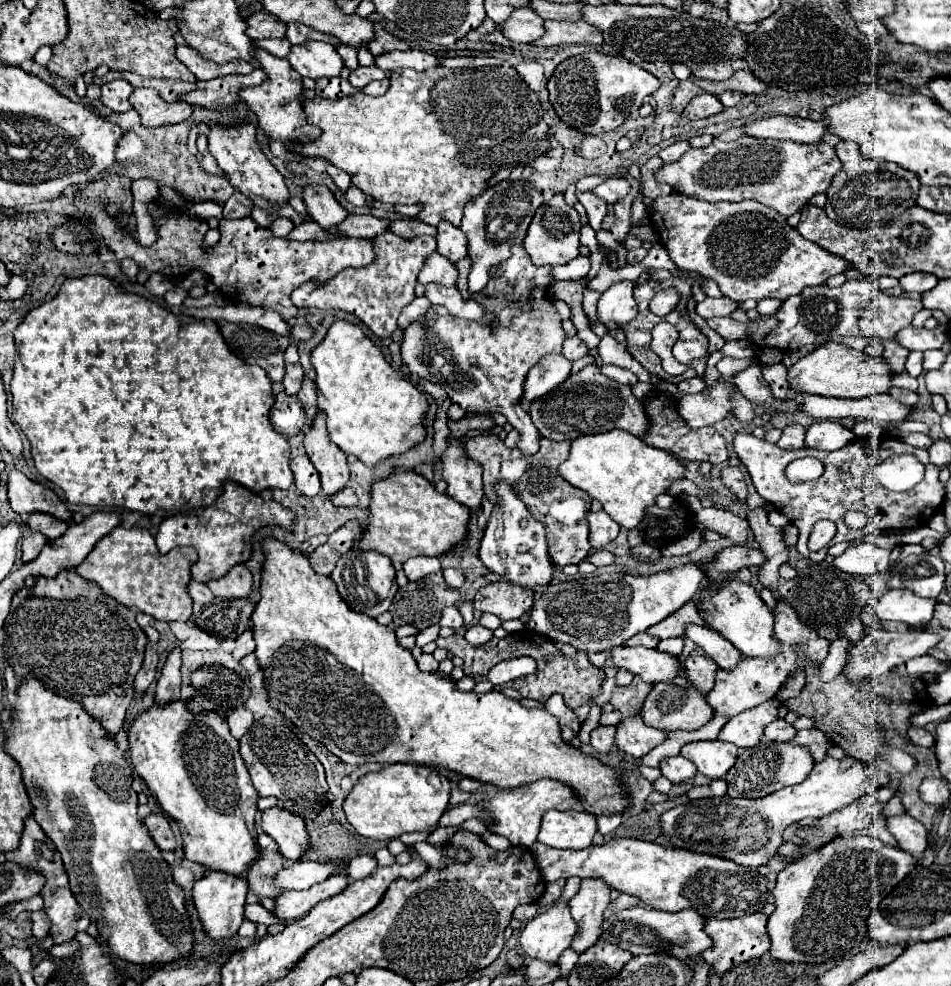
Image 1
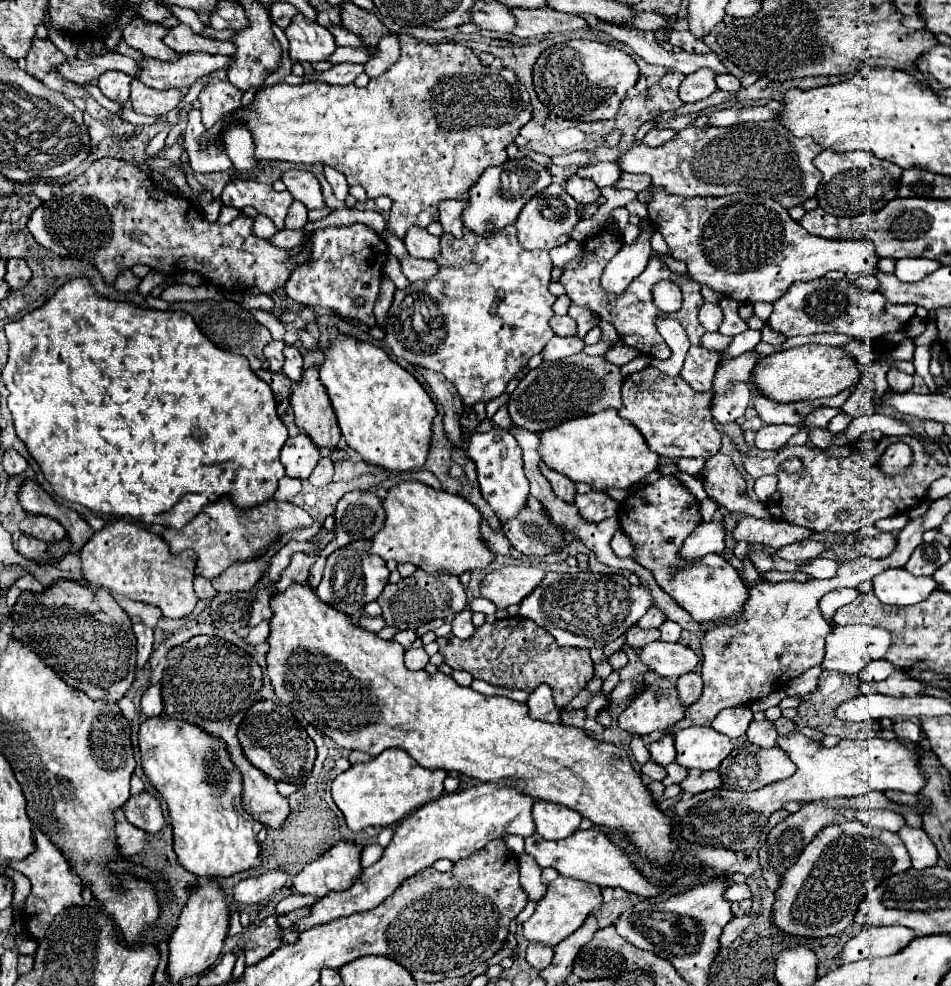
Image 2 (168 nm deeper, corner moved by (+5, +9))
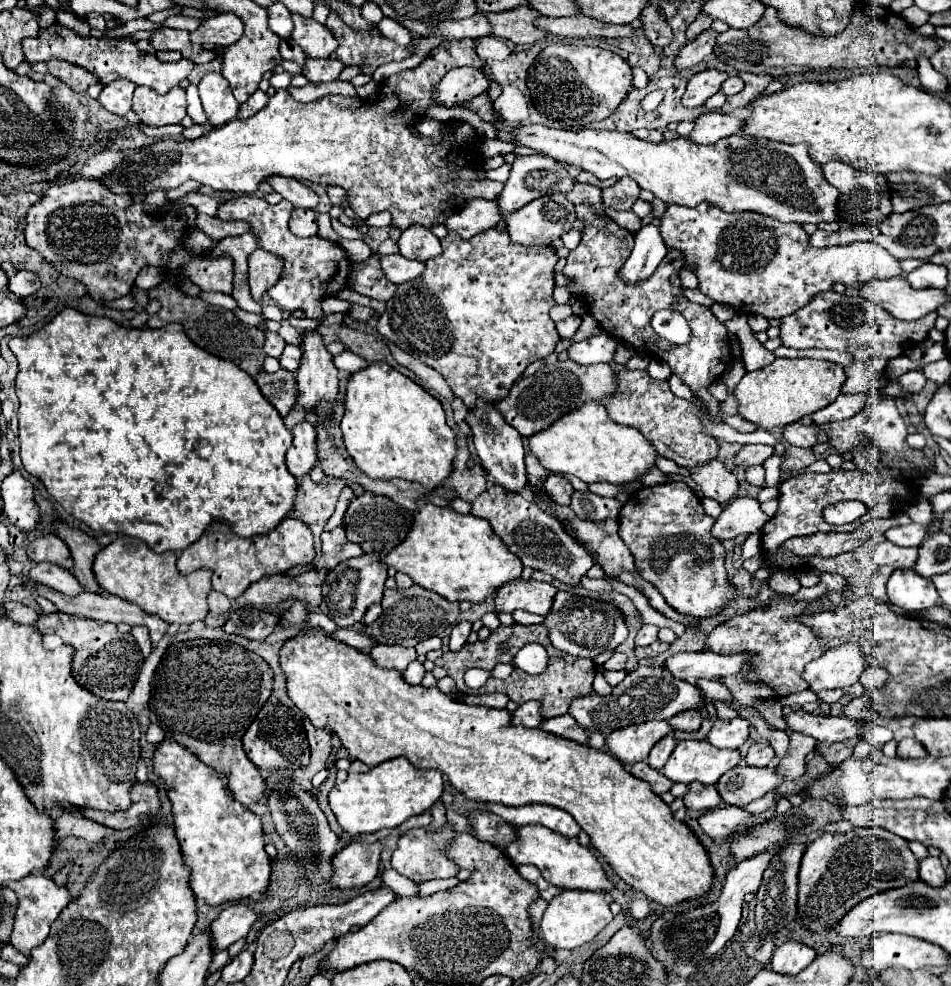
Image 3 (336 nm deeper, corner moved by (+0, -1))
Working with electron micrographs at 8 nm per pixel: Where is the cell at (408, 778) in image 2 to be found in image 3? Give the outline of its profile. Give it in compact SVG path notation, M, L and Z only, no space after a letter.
M392 758L380 766L370 768L364 774L348 774L348 778L336 784L328 794L328 804L338 818L340 826L350 836L372 834L382 828L396 828L412 816L424 814L444 792L442 772L418 770L406 758Z

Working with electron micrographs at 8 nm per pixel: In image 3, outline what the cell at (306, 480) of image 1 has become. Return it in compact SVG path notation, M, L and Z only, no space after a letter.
M302 420L292 428L292 446L286 452L286 468L292 476L300 478L316 464L316 432L312 422Z

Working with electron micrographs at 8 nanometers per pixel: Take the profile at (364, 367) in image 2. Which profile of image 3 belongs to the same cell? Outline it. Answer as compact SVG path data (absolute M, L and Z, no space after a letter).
M372 362L366 370L350 376L344 406L344 444L358 468L370 478L404 478L434 490L450 476L456 456L454 432L446 424L442 404L408 376L386 362Z

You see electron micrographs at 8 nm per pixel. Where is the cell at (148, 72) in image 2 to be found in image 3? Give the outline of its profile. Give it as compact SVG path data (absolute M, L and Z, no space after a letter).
M54 22L50 28L40 28L40 34L36 40L22 40L22 50L28 62L46 62L46 60L66 60L70 64L76 64L88 72L92 72L100 84L108 84L118 78L126 78L138 86L150 86L158 94L170 92L174 86L178 86L180 80L188 78L192 70L190 60L178 60L178 62L160 62L154 54L142 56L142 52L136 48L130 40L98 40L92 36L80 36L74 30L62 26L60 22Z

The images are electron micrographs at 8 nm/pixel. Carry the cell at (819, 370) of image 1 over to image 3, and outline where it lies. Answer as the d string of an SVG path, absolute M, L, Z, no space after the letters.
M776 358L766 368L746 372L744 378L738 382L738 386L734 388L734 396L738 396L738 414L744 420L754 422L756 426L766 430L788 426L834 402L844 380L846 374L842 366L826 360Z

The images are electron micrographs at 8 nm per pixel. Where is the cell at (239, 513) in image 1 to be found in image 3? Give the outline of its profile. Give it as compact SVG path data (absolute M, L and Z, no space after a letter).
M284 518L278 528L260 540L242 540L236 536L226 524L214 522L206 528L206 532L196 540L192 546L188 546L180 556L178 556L178 572L180 574L190 574L200 568L212 568L212 588L216 592L222 592L230 600L236 600L250 584L258 582L264 576L274 576L274 574L286 574L292 566L304 566L314 560L314 540L312 532L308 526L296 518Z

